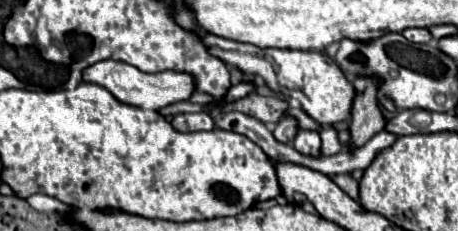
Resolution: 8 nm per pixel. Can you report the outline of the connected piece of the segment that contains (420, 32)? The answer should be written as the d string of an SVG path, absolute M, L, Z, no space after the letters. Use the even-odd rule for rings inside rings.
M405 29L403 35L411 41L411 43L429 43L433 37L429 33L429 29Z

